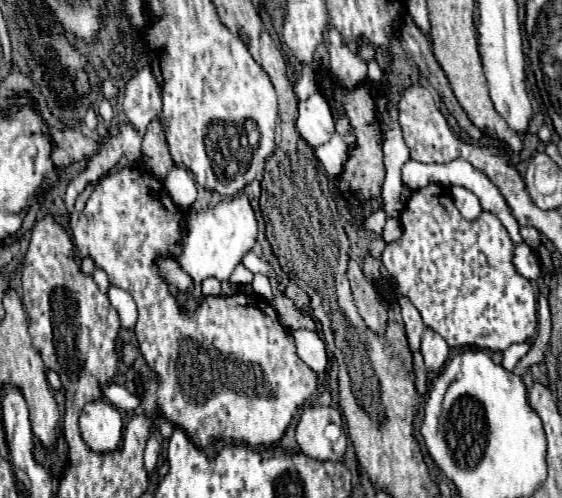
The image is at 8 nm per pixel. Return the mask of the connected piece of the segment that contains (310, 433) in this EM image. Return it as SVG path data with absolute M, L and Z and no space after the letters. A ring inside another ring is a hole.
M333 406L305 408L297 424L297 442L303 454L307 454L313 460L341 462L345 458L345 444L347 444L341 412ZM329 424L331 424L331 438L327 436Z

